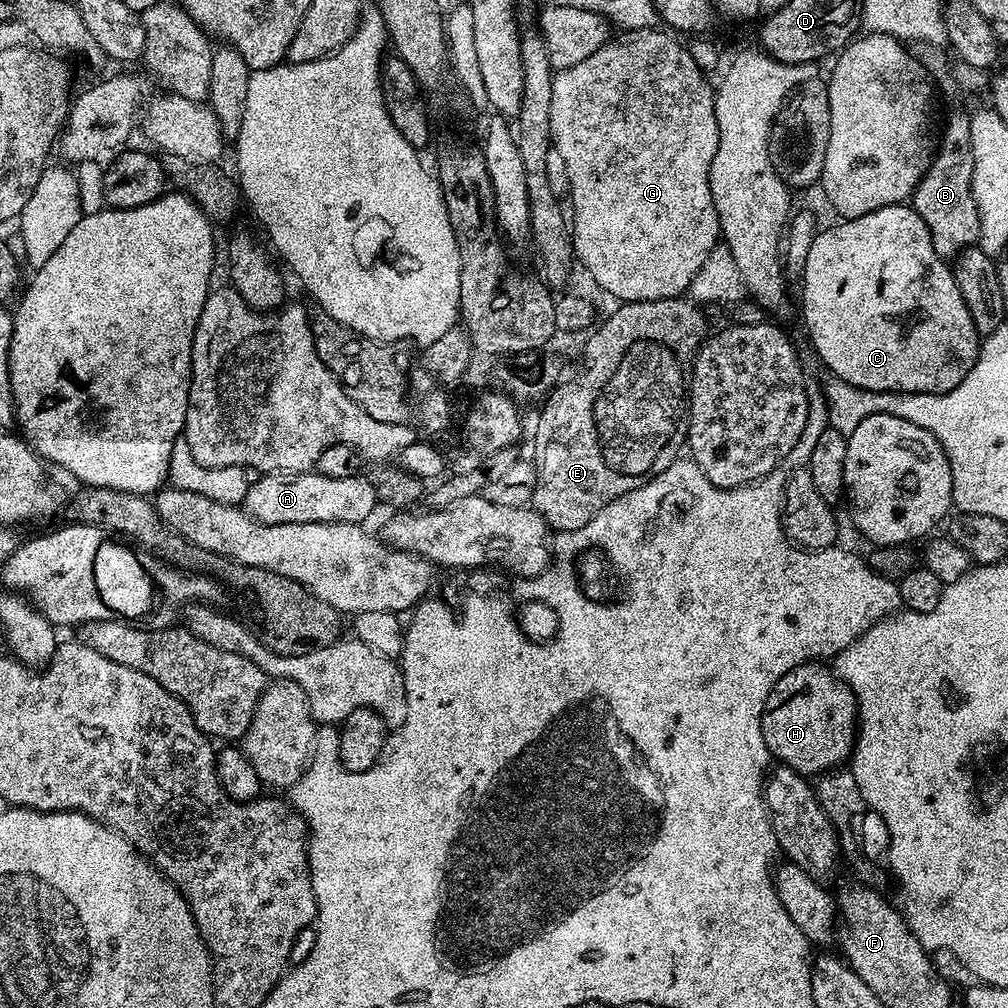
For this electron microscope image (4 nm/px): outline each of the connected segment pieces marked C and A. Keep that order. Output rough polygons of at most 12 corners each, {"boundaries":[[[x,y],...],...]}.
{"boundaries":[[[907,203],[817,231],[831,375],[949,392],[982,337]],[[314,470],[253,479],[243,509],[263,524],[363,525],[367,475]]]}

